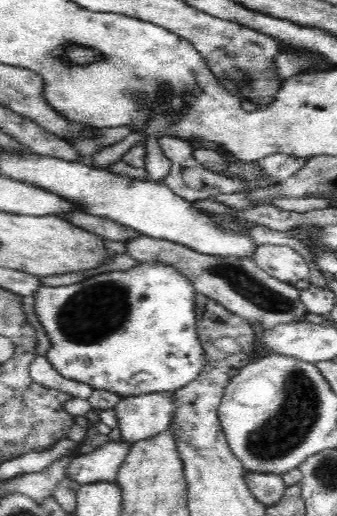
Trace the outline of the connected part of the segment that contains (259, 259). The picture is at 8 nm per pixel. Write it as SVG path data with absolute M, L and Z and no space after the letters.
M257 245L252 258L260 269L263 269L268 275L279 281L293 285L300 280L309 280L310 276L306 259L288 245Z

